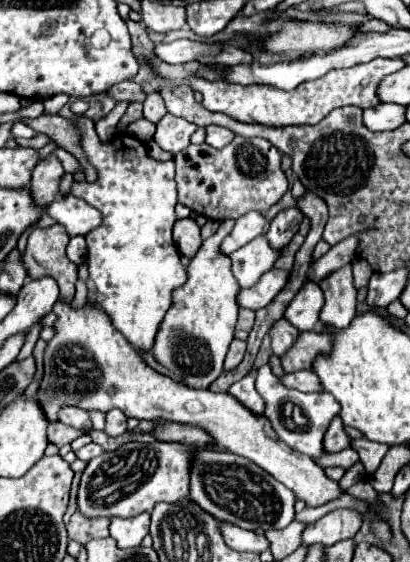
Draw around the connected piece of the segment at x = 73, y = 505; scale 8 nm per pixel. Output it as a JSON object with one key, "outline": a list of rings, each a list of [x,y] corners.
{"outline":[[[75,472],[75,478],[73,478],[73,486],[71,486],[71,500],[69,500],[69,508],[65,512],[65,522],[73,516],[73,512],[77,510],[77,490],[79,490],[79,480],[81,480],[81,472]]]}

